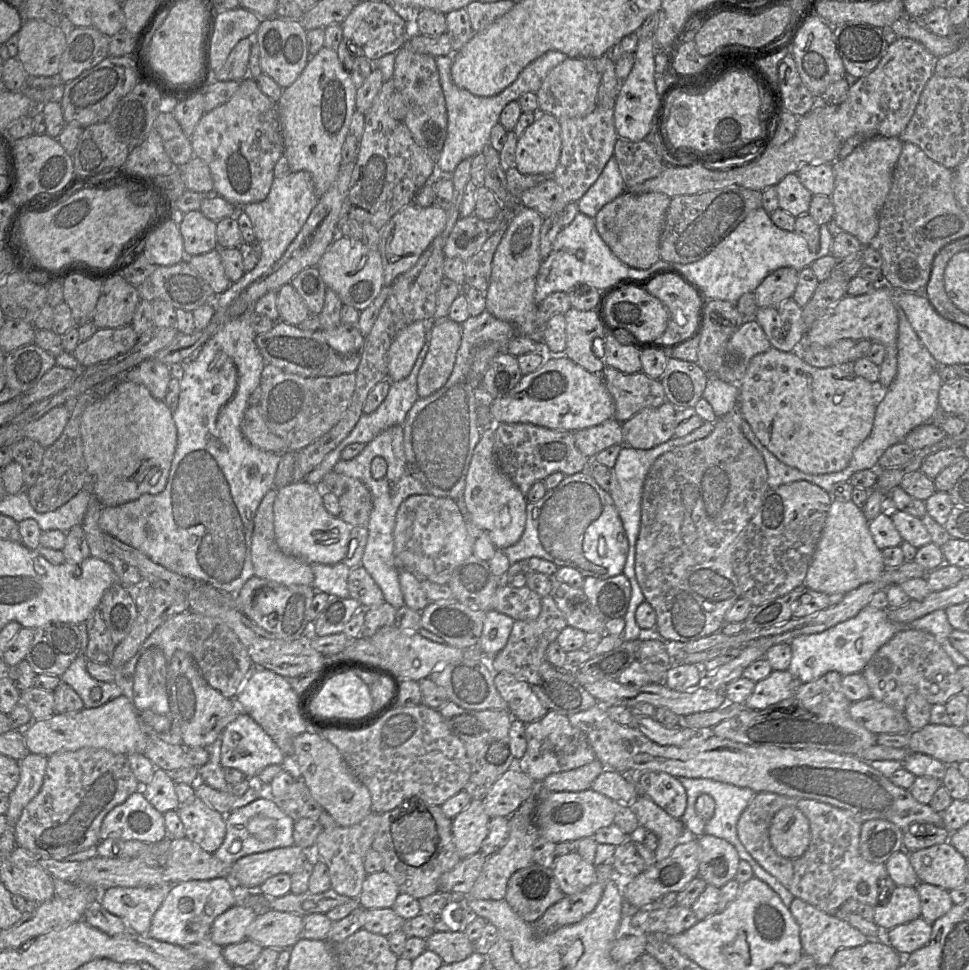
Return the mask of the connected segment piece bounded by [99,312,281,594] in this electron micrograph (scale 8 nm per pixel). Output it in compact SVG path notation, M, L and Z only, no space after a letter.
M254 312L244 313L222 326L197 352L178 369L180 394L177 408L172 411L172 417L177 428L177 445L172 459L171 468L165 489L156 495L145 494L138 499L119 506L105 506L102 509L99 526L107 534L121 542L136 548L153 562L168 570L185 577L192 578L197 583L209 584L217 589L231 594L237 594L246 581L254 576L254 567L251 558L251 540L254 528L254 517L265 494L274 487L276 471L281 460L281 454L258 449L251 445L241 432L244 413L248 408L248 400L254 390L260 386L262 371L266 365L256 343L256 334L252 328Z

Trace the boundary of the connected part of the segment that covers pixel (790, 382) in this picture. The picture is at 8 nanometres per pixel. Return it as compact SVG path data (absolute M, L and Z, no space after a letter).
M773 347L754 356L750 360L745 376L737 385L739 388L739 412L743 419L750 425L760 443L785 465L810 475L836 473L848 466L854 450L869 436L872 430L876 407L880 397L880 391L877 385L854 374L849 366L832 365L827 368L817 368L807 364L803 360L800 352L783 352Z

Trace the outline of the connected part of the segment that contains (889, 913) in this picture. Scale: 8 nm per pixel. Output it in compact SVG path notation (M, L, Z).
M898 886L885 904L874 907L874 923L888 931L921 917L921 901L916 887Z

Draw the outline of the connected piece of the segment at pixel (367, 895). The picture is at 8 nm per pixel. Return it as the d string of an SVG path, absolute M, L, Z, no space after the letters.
M382 870L366 876L357 900L362 908L368 910L392 908L400 893L393 877Z

